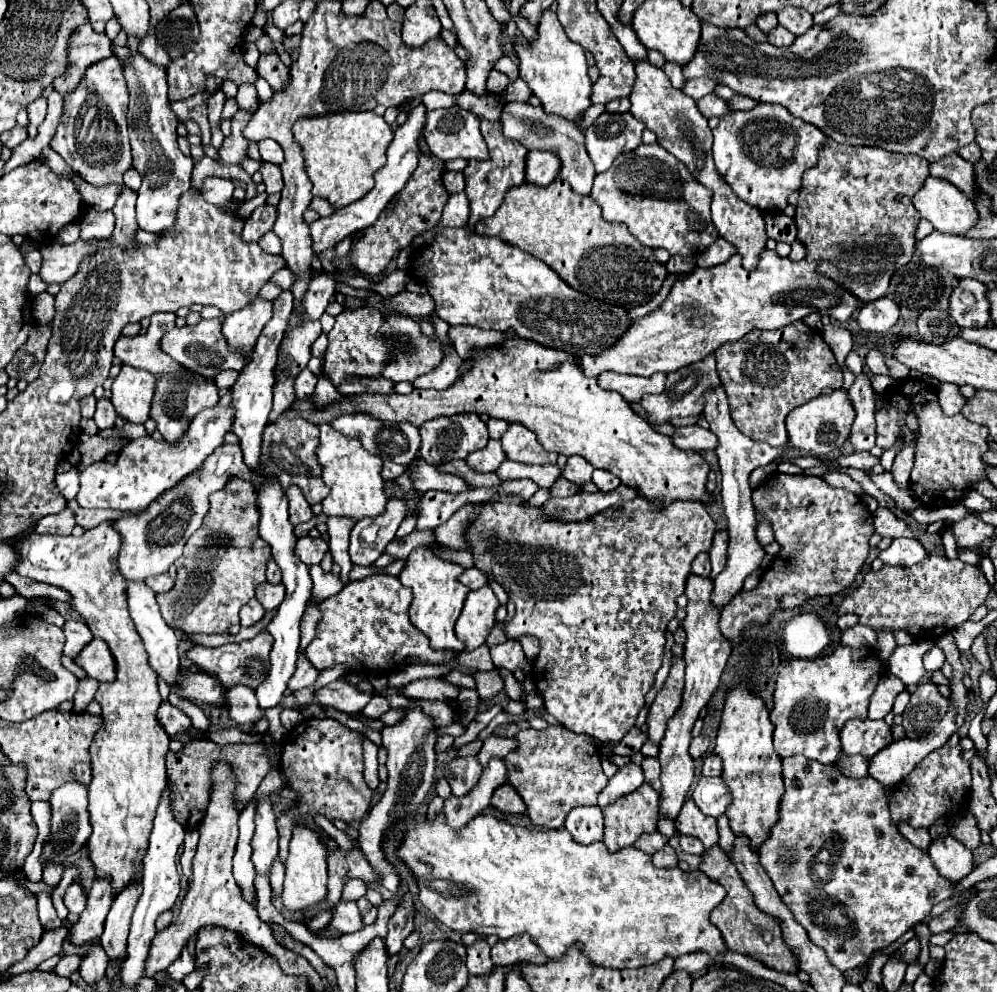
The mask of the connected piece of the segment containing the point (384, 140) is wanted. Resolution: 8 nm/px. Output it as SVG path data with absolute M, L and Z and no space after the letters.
M342 112L342 114L318 116L318 118L304 118L294 124L292 132L294 132L294 138L302 146L302 154L306 160L306 172L314 184L312 196L320 196L328 200L334 210L360 200L372 190L374 174L386 164L386 150L394 138L394 132L386 124L386 120L378 116L376 112Z

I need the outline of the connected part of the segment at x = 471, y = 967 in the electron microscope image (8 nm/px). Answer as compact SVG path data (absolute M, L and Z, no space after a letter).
M484 940L468 946L466 966L472 976L488 976L494 970L494 964L490 960L490 946Z

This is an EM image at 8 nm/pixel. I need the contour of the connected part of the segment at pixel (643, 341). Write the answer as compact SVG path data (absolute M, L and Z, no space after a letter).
M766 248L758 258L756 270L746 270L742 256L732 254L718 266L696 268L690 278L678 280L666 302L652 314L636 320L616 348L600 356L580 356L580 364L586 376L598 376L604 370L636 376L650 376L654 372L668 374L710 356L724 342L740 340L754 328L782 328L812 312L846 322L860 304L852 292L818 274L816 262L808 262L806 258L792 262L788 256L782 258L776 250Z

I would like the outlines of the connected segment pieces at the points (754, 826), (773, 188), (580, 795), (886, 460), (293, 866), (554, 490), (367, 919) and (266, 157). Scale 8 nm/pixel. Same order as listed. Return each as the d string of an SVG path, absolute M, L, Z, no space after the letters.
M742 682L726 692L714 752L724 762L722 780L732 794L732 804L726 810L730 828L734 834L746 834L754 850L766 840L770 826L778 820L778 802L784 794L782 758L772 746L772 732L774 724L768 718L766 702L750 692L748 682Z
M762 104L748 112L744 110L730 112L724 118L720 118L720 124L712 132L714 132L712 152L714 152L716 168L744 202L754 204L764 212L772 212L772 210L780 212L788 206L788 196L802 188L802 174L818 164L820 148L824 148L826 142L826 136L820 132L820 128L804 122L802 118L792 116L780 104Z
M554 724L546 730L520 730L514 740L518 748L504 758L508 784L522 796L534 826L540 830L560 830L572 808L596 804L598 794L608 784L608 776L602 770L602 756L592 736L574 734L562 724Z
M898 440L898 444L889 450L883 452L880 457L880 464L886 471L890 471L896 454L902 449L902 443Z
M306 826L294 828L290 840L290 854L286 860L286 878L284 878L284 892L282 904L290 912L310 912L314 910L326 896L328 888L328 868L326 868L326 844L318 840L318 834Z
M558 478L552 486L550 486L550 498L566 498L566 496L572 496L576 494L578 488L568 484L564 478Z
M360 898L356 904L358 904L358 910L360 910L360 916L362 916L364 925L367 926L374 923L374 920L377 918L376 906L372 906L366 898Z
M260 140L258 148L264 162L274 162L274 164L284 162L284 150L280 148L280 144L276 144L276 140Z

